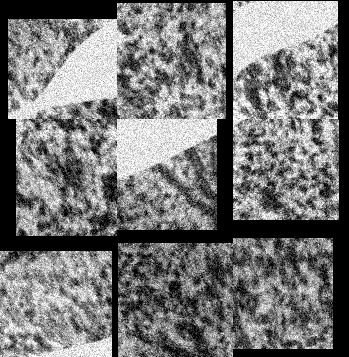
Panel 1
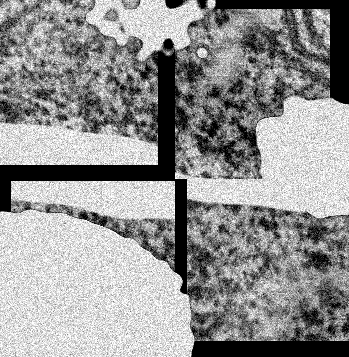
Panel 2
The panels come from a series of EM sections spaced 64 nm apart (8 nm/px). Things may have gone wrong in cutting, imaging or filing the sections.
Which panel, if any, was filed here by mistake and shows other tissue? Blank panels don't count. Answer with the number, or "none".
none

